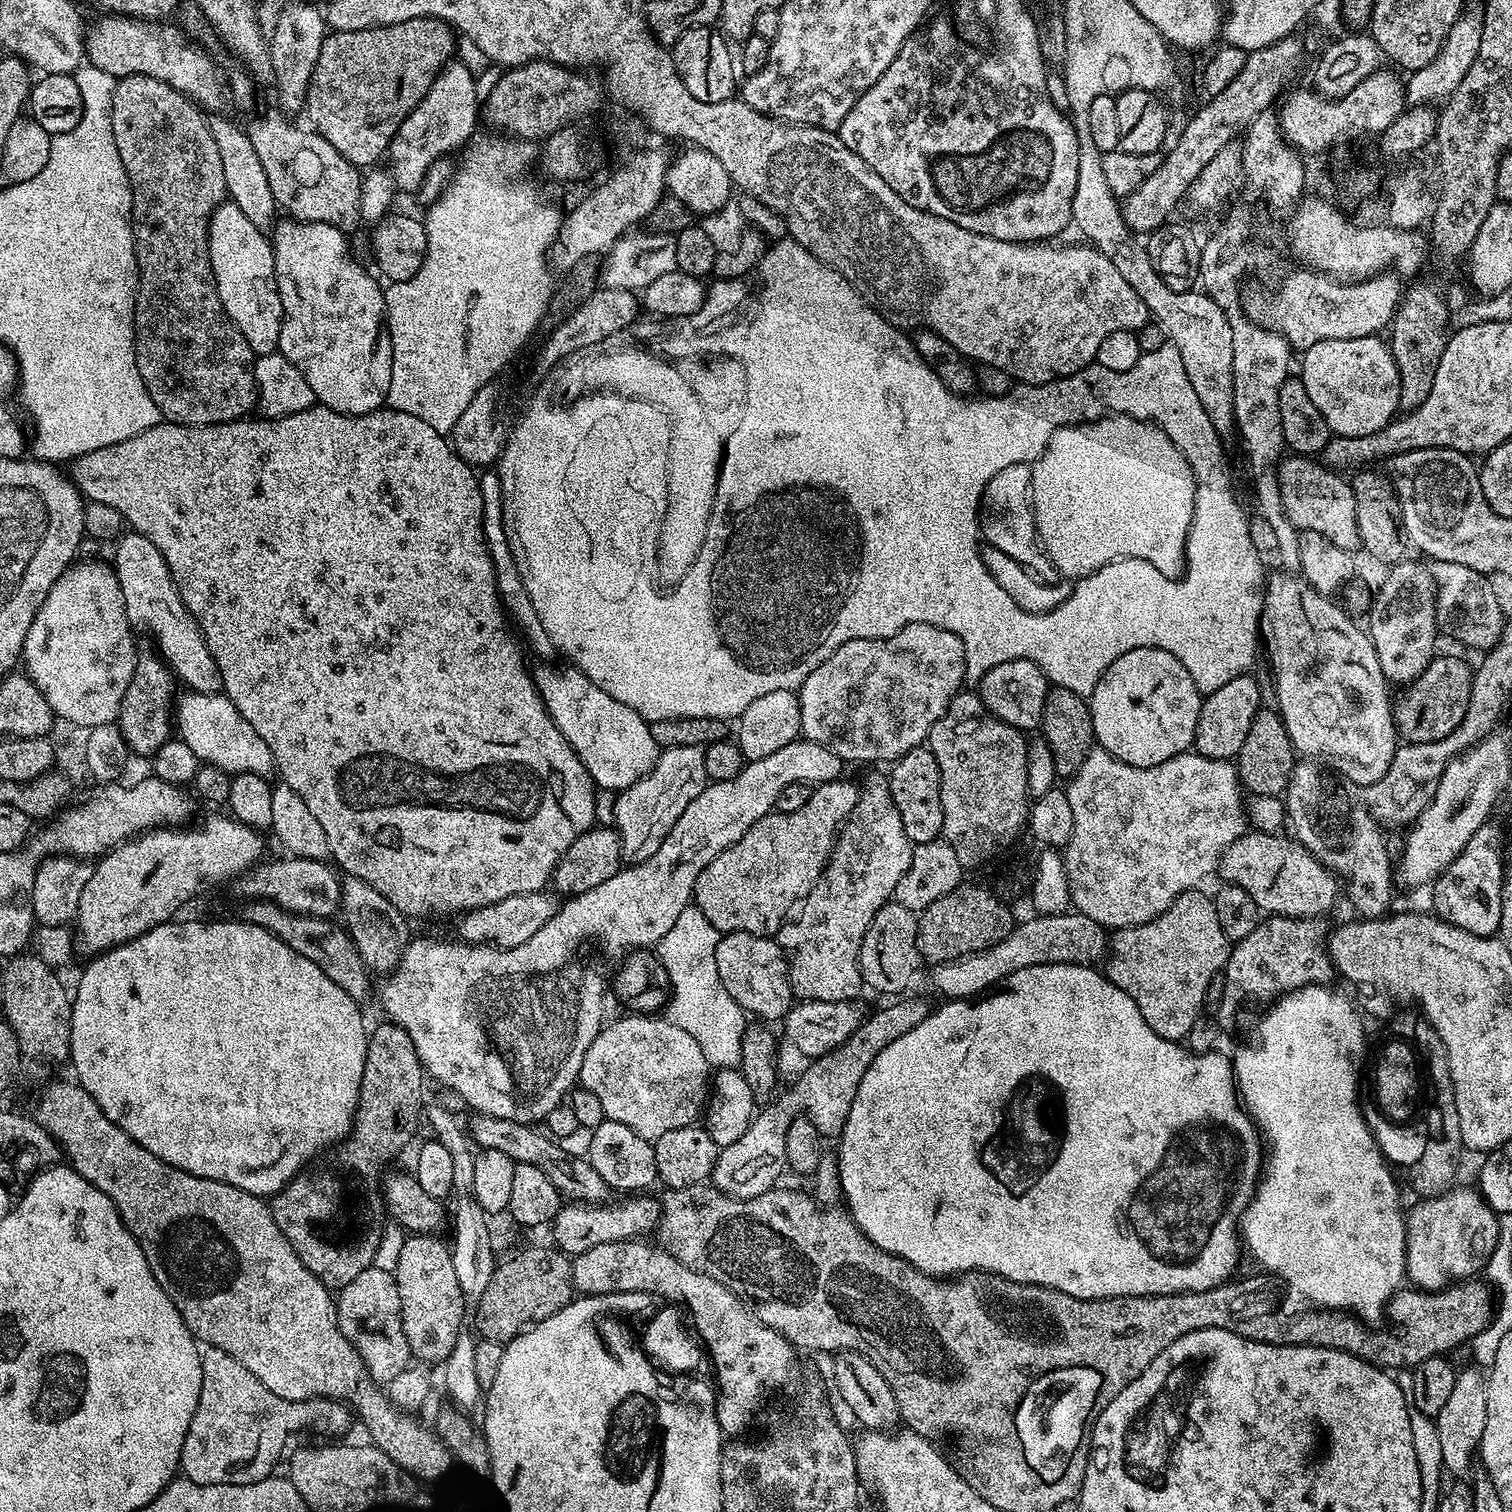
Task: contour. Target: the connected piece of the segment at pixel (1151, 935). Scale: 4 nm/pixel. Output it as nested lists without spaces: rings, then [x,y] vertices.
[[[1204,890],[1184,892],[1165,912],[1150,922],[1119,929],[1111,937],[1110,955],[1106,960],[1108,979],[1134,998],[1134,1006],[1142,1010],[1142,1018],[1146,1018],[1150,1030],[1162,1038],[1177,1042],[1183,1041],[1194,1022],[1201,1019],[1203,1012],[1200,1011],[1206,1008],[1210,982],[1223,973],[1230,951],[1230,941],[1226,934],[1222,934],[1222,926],[1218,926],[1213,897],[1200,891]]]

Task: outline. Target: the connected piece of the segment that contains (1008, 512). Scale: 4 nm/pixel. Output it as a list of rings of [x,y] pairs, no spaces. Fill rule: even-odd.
[[[1014,463],[1004,467],[996,475],[992,475],[987,483],[985,503],[998,513],[988,519],[982,528],[982,534],[987,545],[1002,550],[1004,554],[1030,571],[1035,579],[1046,584],[1053,584],[1060,578],[1059,572],[1050,562],[1040,547],[1039,536],[1036,533],[1036,523],[1033,520],[1030,507],[1032,485],[1032,467],[1026,463]]]

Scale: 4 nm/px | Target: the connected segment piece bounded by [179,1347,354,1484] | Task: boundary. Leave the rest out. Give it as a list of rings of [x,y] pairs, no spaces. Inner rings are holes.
[[[205,1347],[200,1353],[202,1362],[202,1394],[198,1394],[198,1406],[194,1418],[184,1435],[179,1471],[183,1479],[195,1484],[249,1484],[265,1480],[273,1475],[276,1463],[285,1455],[284,1443],[291,1432],[304,1428],[307,1424],[317,1424],[328,1432],[344,1432],[354,1416],[349,1405],[338,1400],[287,1400],[266,1390],[238,1358],[226,1354],[226,1350]]]

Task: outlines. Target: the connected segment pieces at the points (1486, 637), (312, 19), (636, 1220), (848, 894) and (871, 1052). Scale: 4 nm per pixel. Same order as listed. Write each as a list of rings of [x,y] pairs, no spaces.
[[[1435,561],[1431,565],[1432,581],[1436,583],[1436,626],[1441,633],[1453,636],[1460,644],[1465,644],[1468,648],[1477,648],[1480,654],[1493,648],[1500,641],[1500,635],[1504,632],[1504,622],[1506,613],[1500,605],[1500,600],[1496,597],[1496,588],[1491,584],[1489,577],[1478,570],[1470,570],[1470,566],[1458,566],[1458,562]]]
[[[290,2],[278,14],[273,32],[270,32],[269,52],[271,54],[271,68],[273,87],[276,88],[277,107],[287,115],[305,109],[309,90],[310,78],[313,76],[314,66],[317,65],[318,54],[321,53],[327,23],[323,13],[306,3]]]
[[[632,1194],[627,1197],[625,1204],[581,1204],[568,1202],[561,1207],[550,1231],[556,1235],[555,1247],[569,1257],[590,1250],[590,1246],[598,1246],[602,1242],[618,1242],[619,1240],[634,1240],[647,1237],[647,1232],[660,1223],[662,1204],[659,1199],[647,1200],[647,1195]]]
[[[883,775],[868,776],[864,784],[859,785],[859,790],[858,802],[845,820],[843,828],[839,829],[828,865],[810,890],[810,894],[800,901],[778,933],[780,949],[788,959],[788,977],[792,983],[792,994],[800,1000],[842,1002],[857,999],[856,995],[859,994],[860,988],[862,989],[862,938],[866,938],[866,930],[870,922],[874,922],[874,914],[878,914],[878,910],[882,910],[882,906],[895,897],[898,882],[902,882],[902,874],[910,870],[914,846],[906,838],[906,830],[902,830],[902,818],[898,818],[898,806],[894,806],[887,779]]]
[[[912,996],[909,1000],[896,998],[893,1004],[880,1008],[877,1012],[869,1011],[866,1019],[854,1030],[842,1044],[824,1056],[815,1057],[812,1064],[792,1086],[779,1098],[773,1099],[767,1106],[755,1113],[749,1128],[736,1142],[720,1148],[716,1157],[716,1169],[712,1171],[710,1180],[726,1196],[736,1196],[740,1200],[754,1198],[758,1194],[766,1194],[777,1187],[779,1178],[786,1172],[786,1130],[790,1130],[790,1122],[794,1118],[807,1115],[814,1122],[821,1137],[839,1137],[846,1126],[846,1118],[850,1118],[850,1106],[854,1106],[854,1094],[858,1094],[858,1086],[862,1082],[862,1074],[870,1070],[870,1062],[894,1042],[894,1038],[902,1038],[902,1034],[910,1034],[918,1022],[928,1017],[930,1005],[920,996]]]

